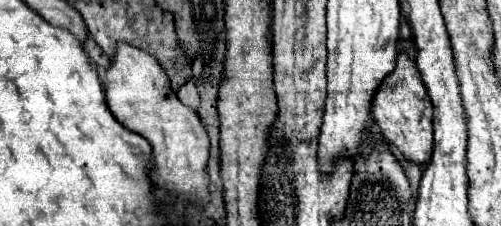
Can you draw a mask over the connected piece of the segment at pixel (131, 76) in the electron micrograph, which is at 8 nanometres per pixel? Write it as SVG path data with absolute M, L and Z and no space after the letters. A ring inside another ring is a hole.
M125 42L117 44L117 52L103 80L103 92L111 114L125 128L147 138L153 146L153 184L167 188L175 196L185 196L205 204L209 186L209 136L199 120L199 114L185 106L171 90L169 78L165 76L165 70L157 64L157 60Z

